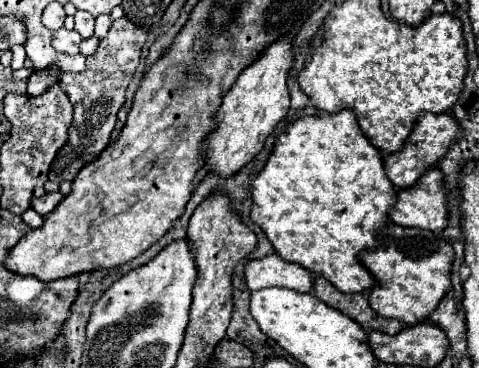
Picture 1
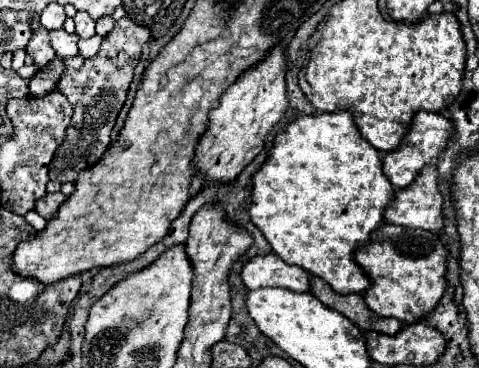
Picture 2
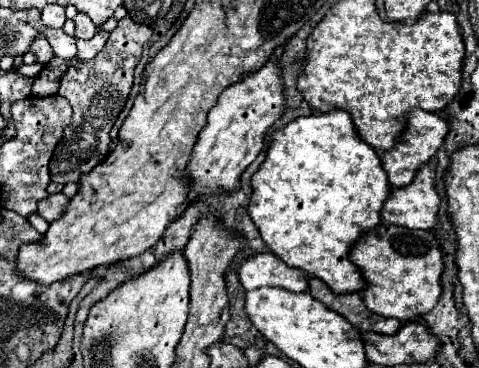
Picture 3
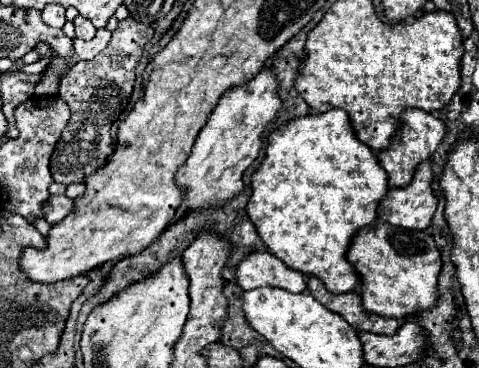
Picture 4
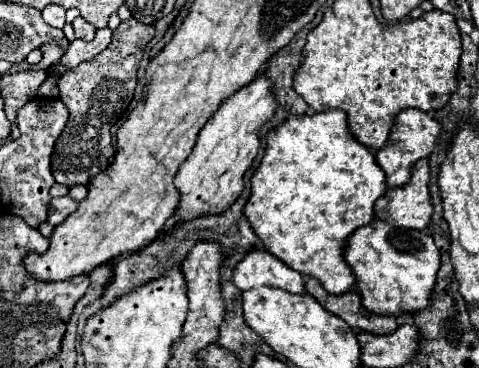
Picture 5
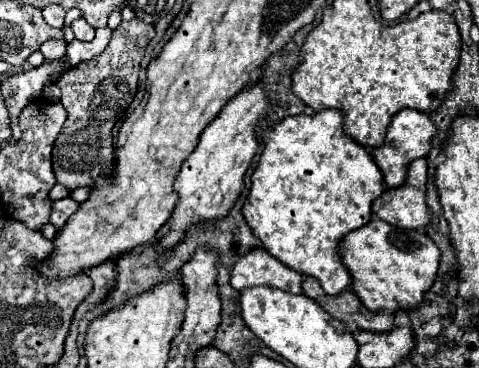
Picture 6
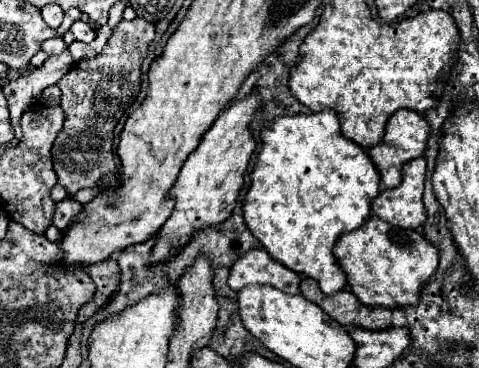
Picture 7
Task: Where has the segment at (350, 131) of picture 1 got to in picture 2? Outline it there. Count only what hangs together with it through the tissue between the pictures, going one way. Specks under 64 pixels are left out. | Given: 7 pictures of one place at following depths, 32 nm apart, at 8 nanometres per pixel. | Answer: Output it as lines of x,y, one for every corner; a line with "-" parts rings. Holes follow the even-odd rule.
348,110
312,114
290,122
276,138
266,164
252,178
250,218
262,230
272,250
288,264
296,264
314,276
324,278
340,294
364,292
370,278
356,264
354,254
366,246
372,232
384,224
384,208
394,198
394,188
382,172
376,148
360,136
354,116

